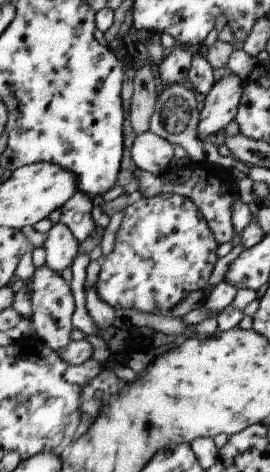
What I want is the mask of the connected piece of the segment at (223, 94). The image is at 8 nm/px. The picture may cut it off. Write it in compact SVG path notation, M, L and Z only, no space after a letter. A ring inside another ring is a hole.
M224 70L221 78L214 81L205 95L204 104L199 111L197 138L216 139L219 130L234 120L241 98L241 80L237 74Z

